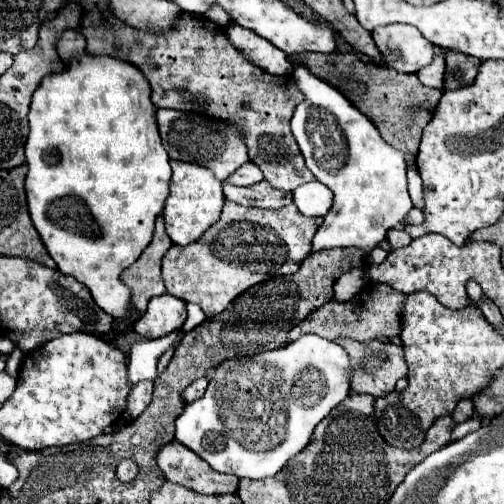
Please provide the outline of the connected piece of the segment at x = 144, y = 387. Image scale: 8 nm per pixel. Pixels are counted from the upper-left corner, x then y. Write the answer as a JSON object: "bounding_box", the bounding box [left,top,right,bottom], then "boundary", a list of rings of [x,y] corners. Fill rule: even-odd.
{"bounding_box":[126,380,152,418],"boundary":[[[142,380],[138,384],[132,384],[130,392],[128,392],[128,400],[126,400],[126,414],[130,418],[136,418],[144,412],[144,408],[150,404],[152,400],[152,382],[150,380]]]}

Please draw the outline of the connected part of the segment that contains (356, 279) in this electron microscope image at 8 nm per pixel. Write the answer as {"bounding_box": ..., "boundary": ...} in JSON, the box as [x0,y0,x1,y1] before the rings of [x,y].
{"bounding_box":[334,268,366,302],"boundary":[[[354,268],[348,274],[340,276],[340,280],[334,284],[334,299],[339,302],[346,302],[354,298],[356,292],[362,290],[366,282],[366,272],[362,268]]]}

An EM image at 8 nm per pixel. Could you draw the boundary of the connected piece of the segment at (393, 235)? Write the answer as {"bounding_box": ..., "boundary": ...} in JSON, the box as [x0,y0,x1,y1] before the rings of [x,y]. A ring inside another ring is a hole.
{"bounding_box":[388,226,412,250],"boundary":[[[396,226],[396,228],[392,228],[392,230],[388,232],[388,242],[390,242],[390,246],[392,246],[394,250],[400,248],[400,246],[406,246],[410,240],[412,240],[412,238],[402,230],[402,226]]]}

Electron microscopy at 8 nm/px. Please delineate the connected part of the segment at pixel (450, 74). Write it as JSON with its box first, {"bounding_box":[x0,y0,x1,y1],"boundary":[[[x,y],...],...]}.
{"bounding_box":[444,52,480,90],"boundary":[[[446,52],[446,74],[444,74],[444,90],[456,90],[470,86],[478,74],[480,60],[462,52]]]}

